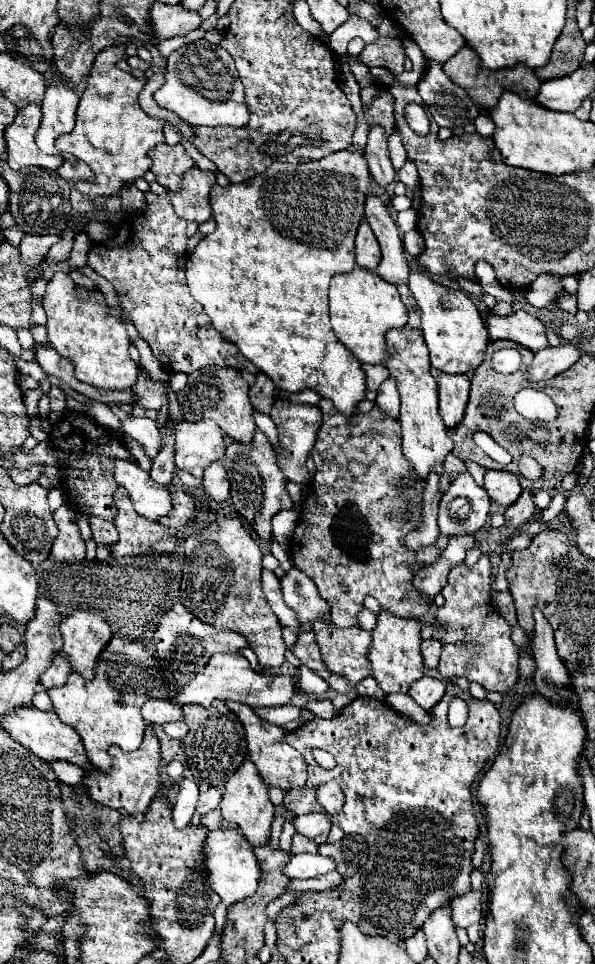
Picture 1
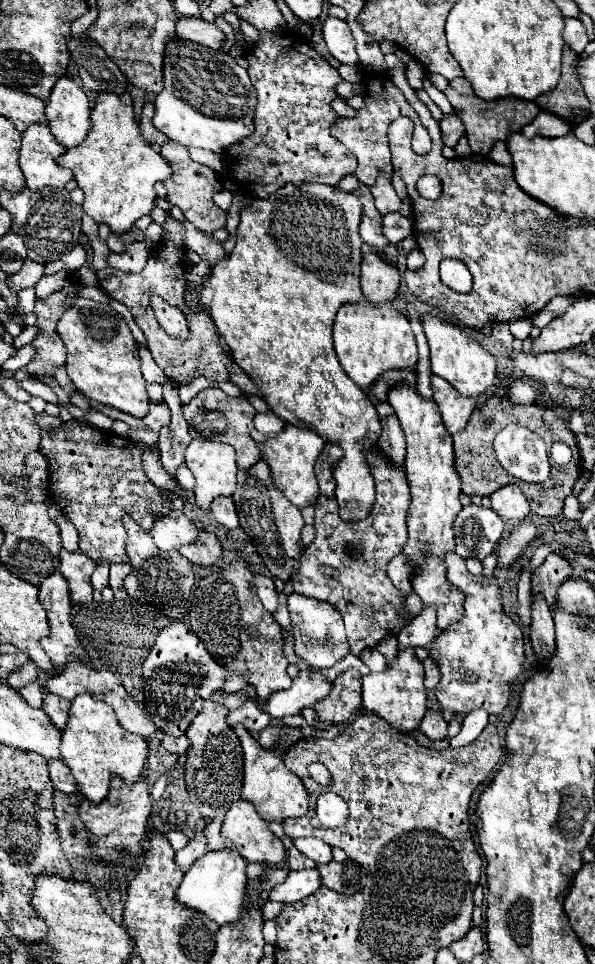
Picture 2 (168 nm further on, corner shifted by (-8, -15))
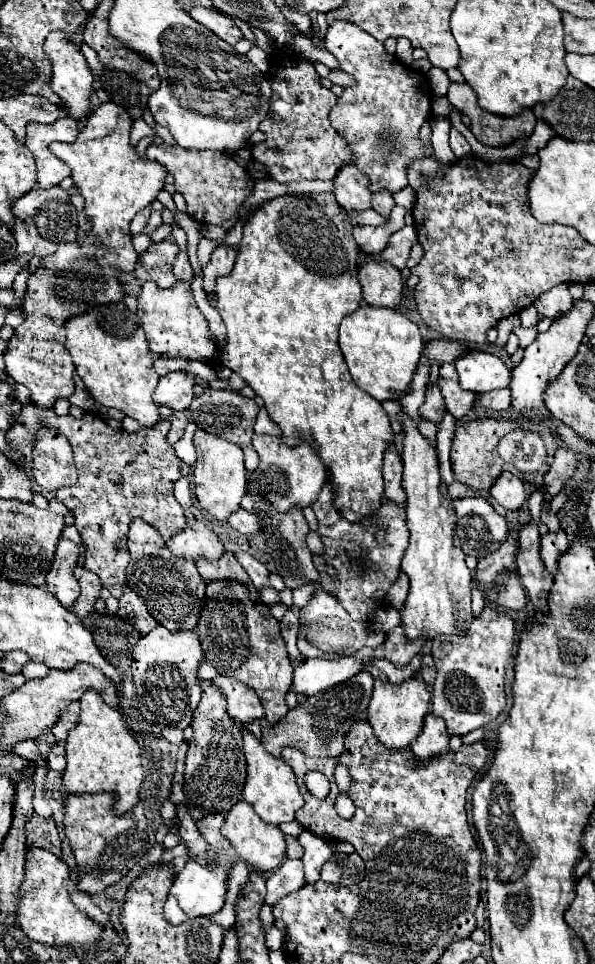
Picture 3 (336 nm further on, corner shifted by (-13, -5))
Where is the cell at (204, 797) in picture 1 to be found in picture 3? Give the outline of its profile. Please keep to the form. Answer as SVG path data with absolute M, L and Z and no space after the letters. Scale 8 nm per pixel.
M178 844L172 850L164 850L164 854L160 858L160 864L172 864L174 866L174 874L178 874L186 862L188 862L188 852L186 852L184 844Z

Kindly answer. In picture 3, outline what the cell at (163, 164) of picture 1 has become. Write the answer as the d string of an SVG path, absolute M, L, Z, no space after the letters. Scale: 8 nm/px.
M148 146L146 150L148 158L154 158L166 170L176 178L174 188L180 192L186 200L188 214L200 222L200 224L214 224L222 226L224 230L230 230L238 222L238 208L246 202L246 198L252 194L254 178L248 174L246 168L242 168L232 154L222 152L198 152L198 150L186 150L180 146Z

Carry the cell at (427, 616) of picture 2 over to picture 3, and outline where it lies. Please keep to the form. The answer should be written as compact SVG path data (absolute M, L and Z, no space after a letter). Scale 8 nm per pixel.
M392 628L386 636L386 642L384 642L386 650L384 650L384 658L390 660L394 666L408 666L410 660L422 650L424 646L424 640L412 640L408 642L404 636L402 636L402 630L398 628Z

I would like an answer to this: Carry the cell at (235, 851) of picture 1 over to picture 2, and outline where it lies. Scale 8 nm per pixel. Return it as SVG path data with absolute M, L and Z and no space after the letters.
M217 850L207 852L185 872L183 882L177 890L177 900L193 910L207 914L211 920L219 924L229 924L241 920L245 906L249 902L247 896L247 874L245 874L247 860L237 850Z

